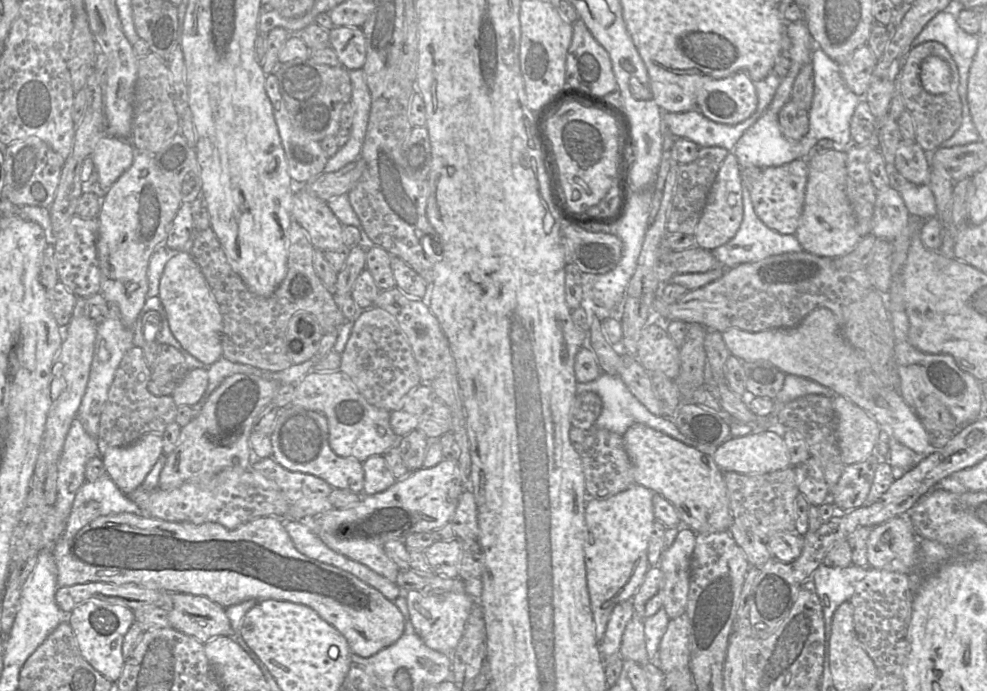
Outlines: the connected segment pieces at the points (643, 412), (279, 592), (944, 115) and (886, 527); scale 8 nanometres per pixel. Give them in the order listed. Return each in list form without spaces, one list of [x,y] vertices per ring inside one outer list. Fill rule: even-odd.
[[[601,373],[600,376],[587,383],[576,384],[577,394],[584,392],[595,392],[598,394],[602,401],[601,413],[595,421],[594,426],[599,429],[606,429],[610,432],[623,434],[635,423],[645,424],[655,430],[661,431],[670,437],[679,440],[680,442],[695,447],[697,450],[704,454],[713,456],[713,453],[717,447],[709,447],[694,443],[692,440],[684,436],[676,427],[676,425],[667,417],[655,416],[652,414],[647,407],[642,404],[629,390],[626,384],[622,381],[619,376],[612,376],[607,373]]]
[[[128,512],[109,514],[97,517],[82,529],[80,529],[77,534],[71,538],[61,537],[52,546],[52,553],[57,568],[56,579],[57,585],[59,587],[72,586],[75,584],[83,584],[88,582],[104,582],[116,585],[137,584],[158,591],[181,592],[186,594],[206,596],[224,608],[249,599],[256,599],[258,601],[265,599],[276,599],[306,605],[315,610],[322,619],[336,628],[346,638],[352,653],[362,657],[370,657],[383,648],[392,645],[403,635],[405,630],[404,616],[393,601],[388,600],[380,591],[363,582],[353,574],[336,566],[310,558],[299,552],[295,547],[291,537],[289,536],[283,521],[278,517],[259,517],[240,525],[235,529],[227,529],[223,525],[214,522],[207,522],[196,525],[190,522],[169,522],[149,516],[138,516]]]
[[[927,41],[910,50],[898,82],[898,92],[900,92],[904,98],[906,110],[910,112],[914,119],[915,140],[927,153],[932,153],[940,148],[941,144],[951,138],[961,125],[962,103],[958,87],[959,71],[957,65],[943,44],[936,41]],[[928,56],[940,57],[949,64],[952,81],[948,92],[932,95],[923,88],[920,81],[920,67],[923,60]]]
[[[908,515],[873,527],[867,541],[868,566],[909,575],[916,566],[917,536]]]

